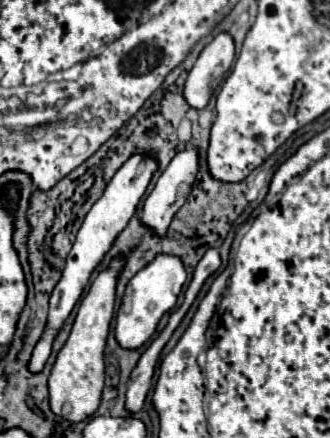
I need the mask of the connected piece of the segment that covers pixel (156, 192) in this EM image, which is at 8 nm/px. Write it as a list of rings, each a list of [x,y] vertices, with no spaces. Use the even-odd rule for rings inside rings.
[[[188,148],[180,154],[174,156],[174,160],[168,164],[168,168],[164,170],[164,174],[160,176],[156,188],[152,190],[152,194],[146,198],[144,206],[142,206],[142,216],[140,216],[140,222],[150,230],[154,232],[156,236],[164,236],[174,214],[178,212],[178,208],[186,202],[186,196],[190,194],[190,188],[196,180],[196,172],[198,172],[198,154],[194,148]]]

